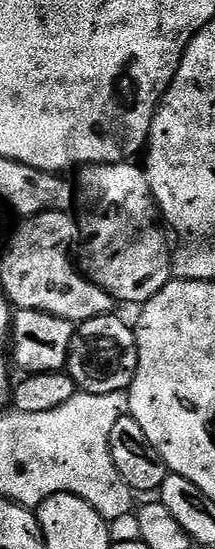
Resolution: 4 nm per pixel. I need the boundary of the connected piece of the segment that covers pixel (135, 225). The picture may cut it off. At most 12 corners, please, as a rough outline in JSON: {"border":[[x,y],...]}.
{"border":[[137,162],[79,174],[80,270],[119,304],[172,278]]}

